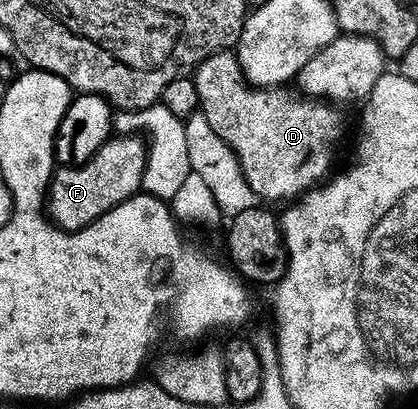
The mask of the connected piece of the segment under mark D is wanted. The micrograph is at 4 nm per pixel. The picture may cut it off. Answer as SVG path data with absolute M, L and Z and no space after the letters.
M229 50L203 58L191 79L195 82L195 90L199 90L199 111L206 116L215 133L237 155L243 178L262 201L292 202L318 187L334 171L333 159L345 136L345 116L337 109L340 107L336 103L306 98L300 91L289 86L255 88L245 79L236 55Z

